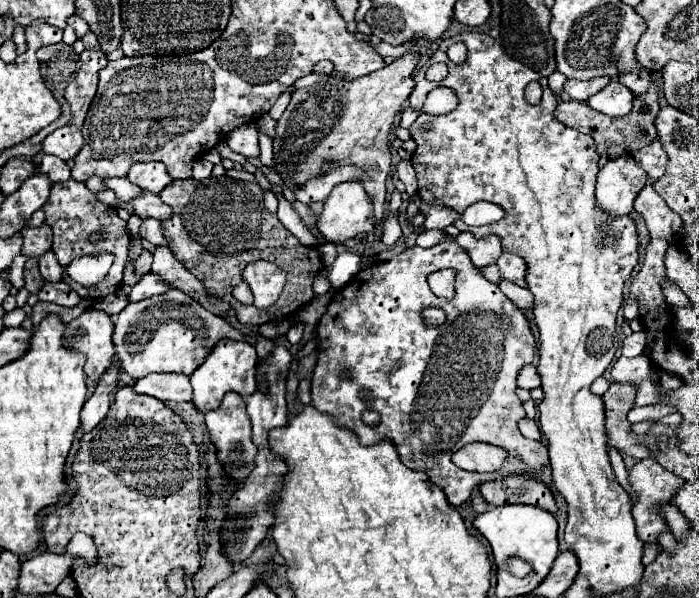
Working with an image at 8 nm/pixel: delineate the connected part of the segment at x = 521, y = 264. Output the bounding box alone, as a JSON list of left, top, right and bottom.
[497,252,527,286]

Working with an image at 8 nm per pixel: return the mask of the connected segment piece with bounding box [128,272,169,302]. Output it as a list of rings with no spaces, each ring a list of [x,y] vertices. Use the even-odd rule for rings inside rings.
[[[149,272],[132,288],[128,300],[129,302],[140,302],[151,296],[167,292],[167,287],[169,287],[169,285],[159,278],[158,275]]]

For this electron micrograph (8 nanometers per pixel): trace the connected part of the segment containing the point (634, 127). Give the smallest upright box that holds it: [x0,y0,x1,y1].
[555,74,661,158]

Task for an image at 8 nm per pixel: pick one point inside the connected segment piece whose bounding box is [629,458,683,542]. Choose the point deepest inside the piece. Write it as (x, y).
(653, 484)

